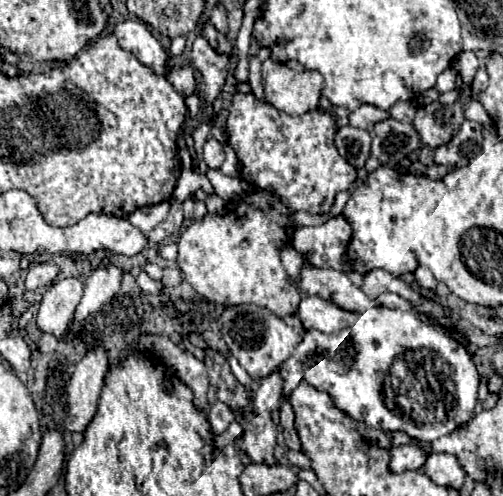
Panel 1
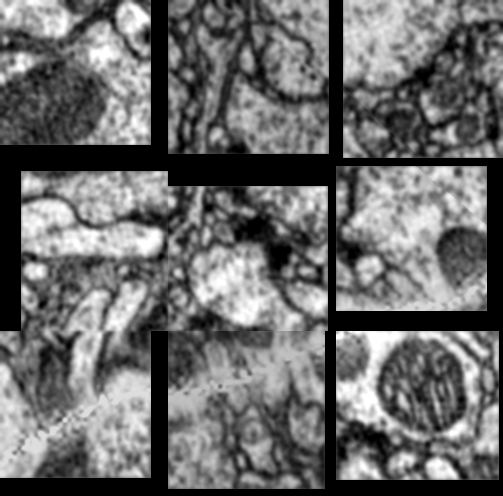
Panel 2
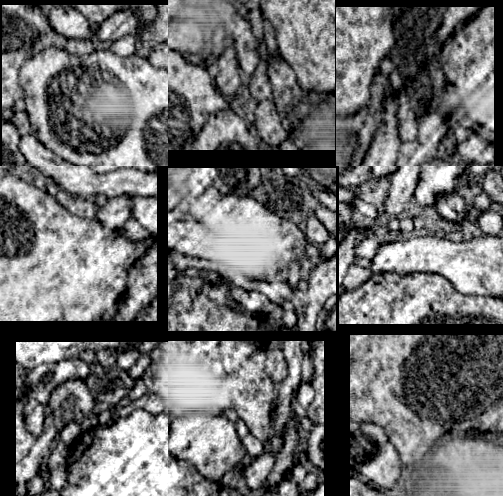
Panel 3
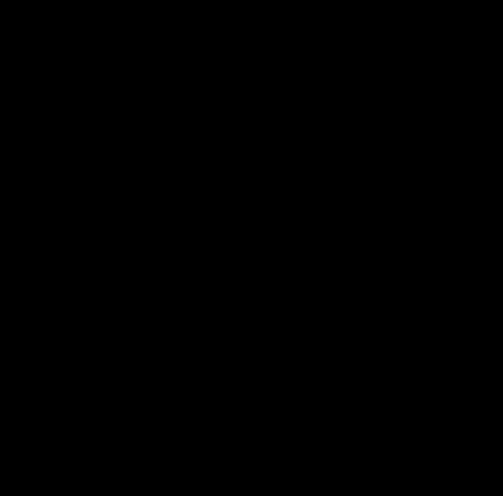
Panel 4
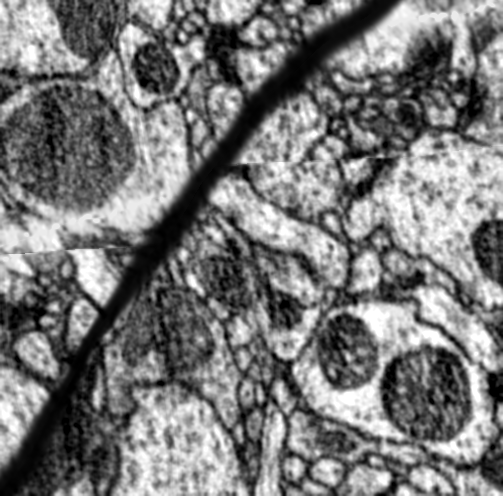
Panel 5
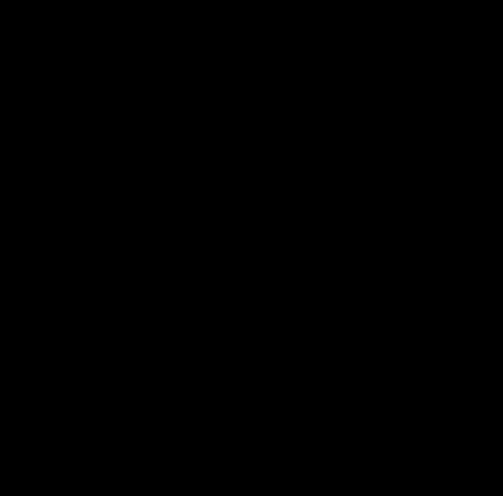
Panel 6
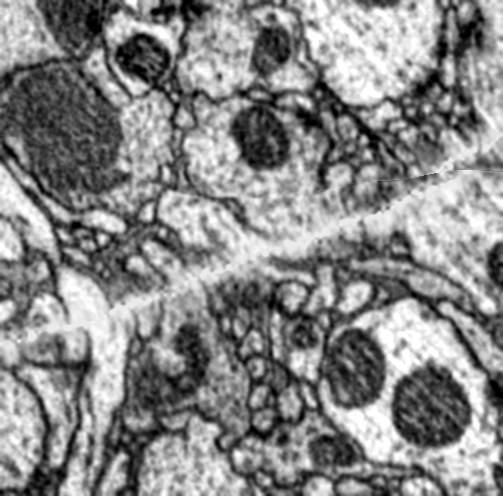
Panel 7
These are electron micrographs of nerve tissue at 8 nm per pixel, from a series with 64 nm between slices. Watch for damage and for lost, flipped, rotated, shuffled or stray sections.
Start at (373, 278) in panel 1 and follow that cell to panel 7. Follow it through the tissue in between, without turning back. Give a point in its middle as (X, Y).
(356, 294)

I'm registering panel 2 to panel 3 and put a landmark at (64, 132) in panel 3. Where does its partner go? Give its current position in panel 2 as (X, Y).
(448, 365)

